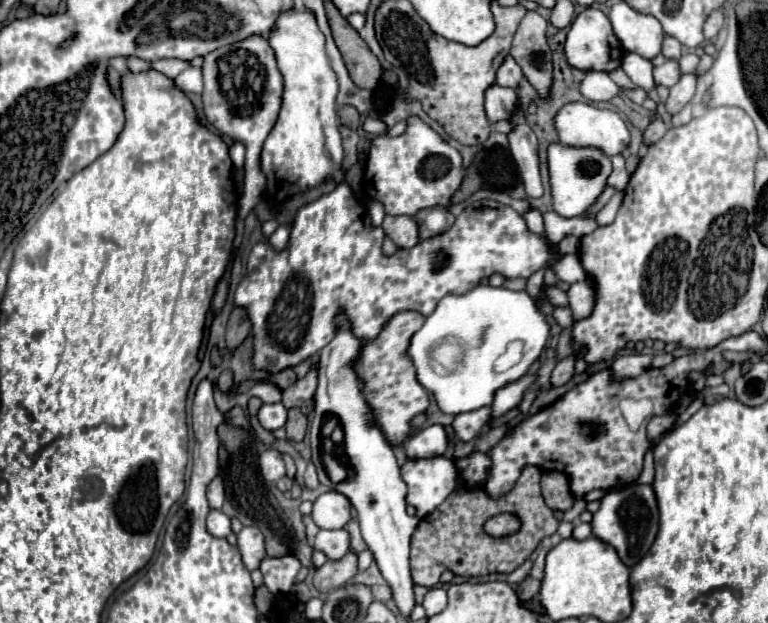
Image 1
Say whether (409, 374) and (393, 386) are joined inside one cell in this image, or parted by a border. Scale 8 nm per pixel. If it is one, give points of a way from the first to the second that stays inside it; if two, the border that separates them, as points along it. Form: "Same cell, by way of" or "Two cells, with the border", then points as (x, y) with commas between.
Same cell, by way of (404, 385)

